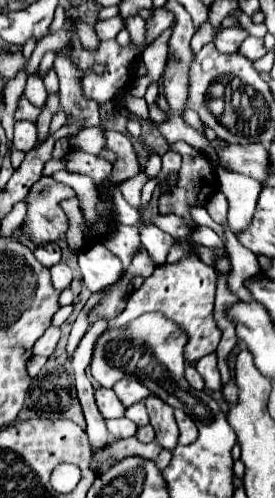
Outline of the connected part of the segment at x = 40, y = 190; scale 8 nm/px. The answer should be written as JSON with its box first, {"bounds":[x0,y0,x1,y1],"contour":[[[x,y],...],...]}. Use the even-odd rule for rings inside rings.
{"bounds":[22,177,76,245],"contour":[[[42,177],[30,187],[26,195],[26,219],[22,223],[22,235],[34,245],[46,245],[58,241],[68,231],[68,219],[60,209],[60,199],[76,197],[76,193],[52,177]]]}

